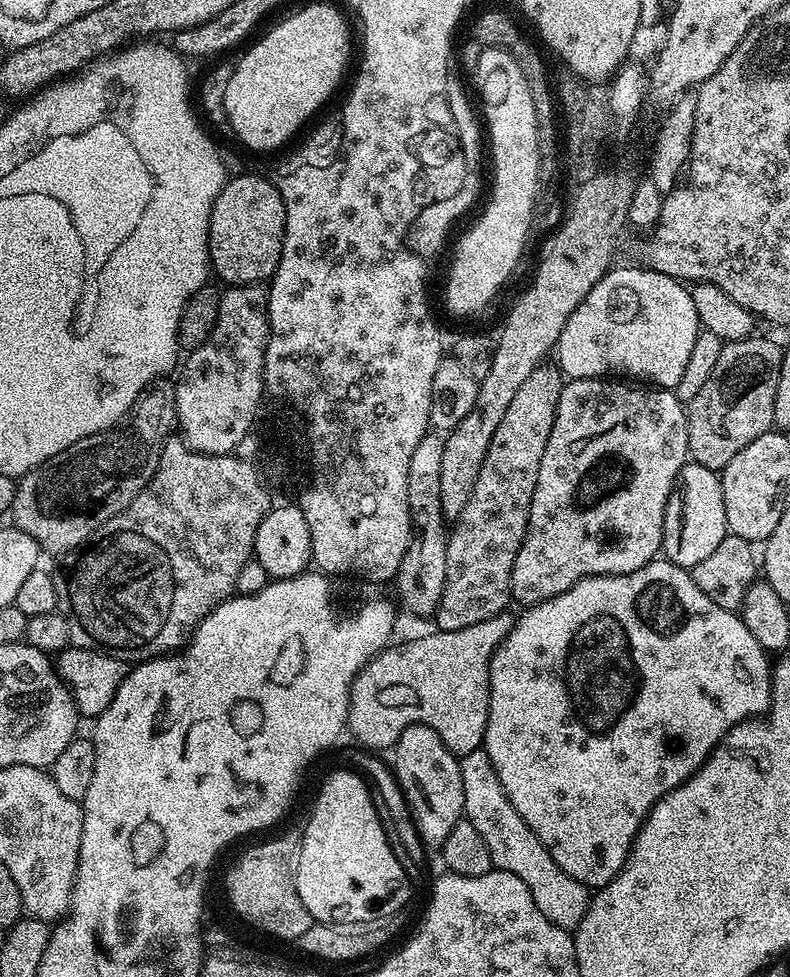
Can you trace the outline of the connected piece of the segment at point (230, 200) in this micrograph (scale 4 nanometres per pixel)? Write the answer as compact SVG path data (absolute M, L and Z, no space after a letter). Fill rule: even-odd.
M236 176L225 183L212 207L212 217L208 227L208 259L213 273L225 281L225 285L259 284L271 281L278 270L278 262L284 245L286 210L280 197L280 189L275 183L260 176Z

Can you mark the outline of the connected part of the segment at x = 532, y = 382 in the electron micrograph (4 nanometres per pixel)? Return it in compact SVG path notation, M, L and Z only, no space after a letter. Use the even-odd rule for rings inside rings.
M555 367L535 368L518 386L510 410L494 430L478 482L474 482L474 494L470 494L464 513L448 532L444 597L434 613L435 627L441 632L486 622L486 618L501 615L510 604L514 558L528 529L538 466L554 426L561 387L562 376Z

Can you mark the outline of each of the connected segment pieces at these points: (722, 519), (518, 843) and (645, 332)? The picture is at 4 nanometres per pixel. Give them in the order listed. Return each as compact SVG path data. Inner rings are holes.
M695 462L685 464L680 469L680 477L676 480L670 498L666 502L663 559L677 564L680 568L691 570L695 564L702 562L702 558L708 557L726 535L729 535L729 530L724 491L720 485L717 469L707 468Z
M483 747L476 748L470 754L459 757L462 770L462 802L464 803L464 819L478 830L482 842L490 849L493 869L514 874L514 878L522 878L526 890L530 890L530 898L534 898L534 906L554 922L554 926L574 930L582 922L588 909L590 889L587 884L578 882L542 846L542 842L522 822L518 810L510 806L510 798L502 790L502 782L498 782L498 774L494 770L494 762L490 762L488 753Z
M648 268L632 270L628 274L609 272L568 316L556 347L558 366L569 379L597 379L616 374L612 372L622 372L630 376L629 379L636 378L635 381L672 390L686 370L699 331L692 293L681 281Z

